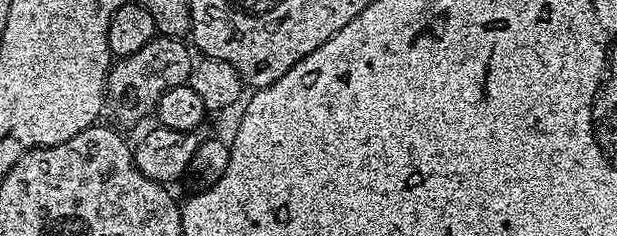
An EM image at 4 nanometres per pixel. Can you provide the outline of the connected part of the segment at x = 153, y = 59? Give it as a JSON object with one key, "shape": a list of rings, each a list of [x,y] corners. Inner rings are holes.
{"shape":[[[156,35],[154,40],[141,46],[137,54],[129,54],[112,63],[111,71],[107,74],[106,99],[110,107],[111,104],[115,107],[115,112],[121,119],[139,120],[142,116],[150,117],[165,90],[173,90],[173,86],[181,86],[190,81],[192,49],[183,43],[182,39],[173,36]]]}

